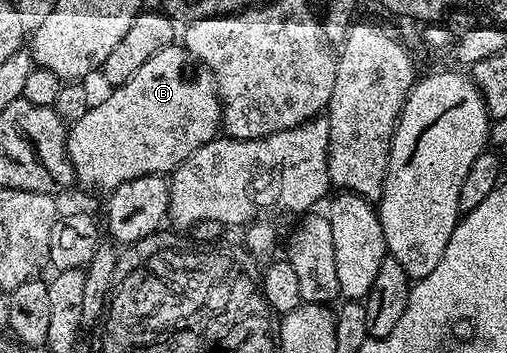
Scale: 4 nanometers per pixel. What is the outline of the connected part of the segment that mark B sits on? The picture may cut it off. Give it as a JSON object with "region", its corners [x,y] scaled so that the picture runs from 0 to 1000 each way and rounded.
{"region":[[[349,125],[306,147],[306,159],[298,159],[298,170],[290,170],[290,181],[282,181],[282,193],[274,193],[274,204],[266,204],[266,215],[258,215],[258,227],[250,227],[247,244],[217,252],[213,258],[217,266],[211,269],[201,289],[185,286],[181,297],[178,297],[176,312],[164,317],[160,337],[142,346],[132,368],[128,416],[136,433],[136,456],[144,465],[144,490],[154,518],[162,516],[176,538],[221,544],[235,521],[243,521],[250,510],[266,510],[274,499],[290,499],[292,493],[325,499],[347,482],[355,459],[369,453],[369,442],[377,442],[377,431],[400,419],[400,408],[408,408],[418,391],[430,388],[432,371],[438,365],[438,351],[436,280],[428,275],[428,235],[404,204],[396,204],[391,221],[371,221],[371,215],[357,201],[365,187],[365,164],[369,167],[367,144]]]}

